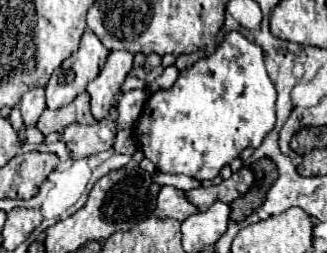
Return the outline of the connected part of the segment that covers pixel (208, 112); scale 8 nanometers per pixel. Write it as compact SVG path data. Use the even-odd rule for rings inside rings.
M228 33L224 41L218 45L218 49L194 63L190 69L180 71L176 83L166 89L154 93L140 117L138 127L134 129L134 135L138 139L138 147L144 151L144 155L156 165L162 173L176 173L176 175L188 175L198 181L214 179L220 169L228 163L232 163L246 147L260 147L262 141L268 137L268 133L276 125L276 89L270 81L264 65L264 51L242 37L242 33Z

